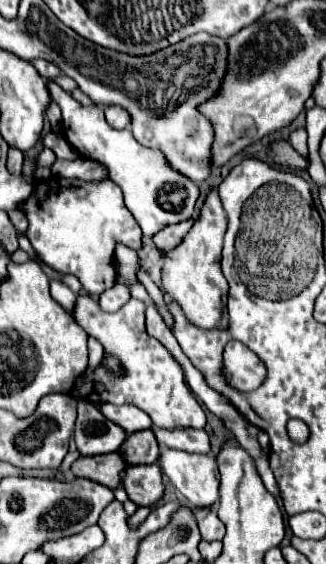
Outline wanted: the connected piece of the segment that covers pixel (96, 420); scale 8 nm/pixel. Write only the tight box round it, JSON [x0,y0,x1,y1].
[73,400,125,456]

